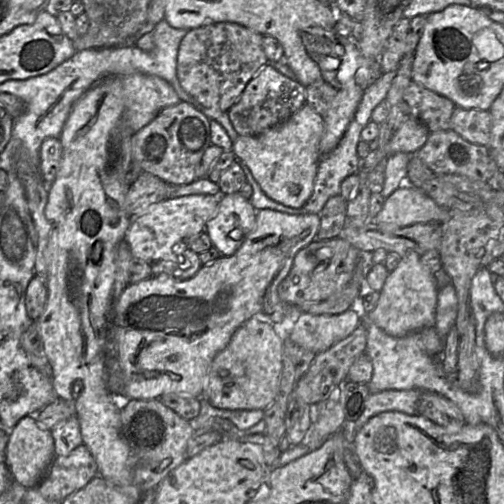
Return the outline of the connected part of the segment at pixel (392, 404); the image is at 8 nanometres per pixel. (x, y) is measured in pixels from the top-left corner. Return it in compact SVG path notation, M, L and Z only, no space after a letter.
M385 390L369 394L361 415L355 422L345 422L343 431L345 440L353 445L356 433L370 418L387 411L397 411L407 415L418 415L417 404L420 393L418 390Z

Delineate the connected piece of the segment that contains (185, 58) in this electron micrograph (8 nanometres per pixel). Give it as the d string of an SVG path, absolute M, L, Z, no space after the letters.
M232 22L189 30L181 41L177 59L182 89L203 107L228 112L249 81L268 63L262 41L263 35Z

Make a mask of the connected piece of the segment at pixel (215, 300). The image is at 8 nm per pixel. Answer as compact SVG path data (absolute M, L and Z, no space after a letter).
M272 209L258 210L254 230L247 236L243 244L233 255L222 255L212 263L202 266L198 272L189 279L177 280L169 275L161 274L151 276L134 284L129 284L114 302L109 326L110 340L113 342L114 353L117 354L117 360L124 377L124 395L126 398L151 400L159 399L168 393L202 398L203 388L211 362L218 353L226 348L233 334L243 323L256 314L268 317L273 323L280 323L290 311L291 307L297 307L289 305L279 298L278 286L289 274L296 253L316 239L319 226L320 216L318 214L291 215Z

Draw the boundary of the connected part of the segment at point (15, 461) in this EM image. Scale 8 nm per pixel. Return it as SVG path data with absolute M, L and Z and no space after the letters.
M34 415L25 416L10 430L6 447L7 466L13 480L25 488L35 488L39 485L55 457L51 431L43 428Z

